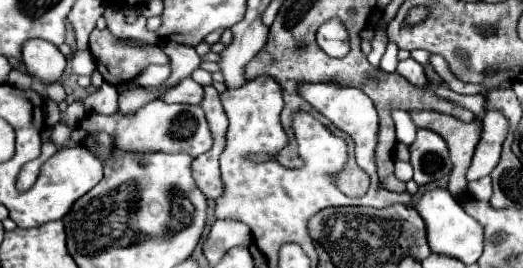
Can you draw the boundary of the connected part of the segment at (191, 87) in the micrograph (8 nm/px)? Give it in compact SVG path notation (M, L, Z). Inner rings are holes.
M191 77L183 79L179 85L163 91L159 95L161 101L165 103L171 103L171 99L183 99L179 103L189 103L189 105L199 105L201 99L203 99L203 87L199 83L195 83Z

